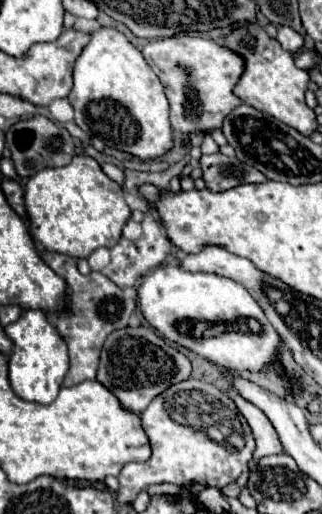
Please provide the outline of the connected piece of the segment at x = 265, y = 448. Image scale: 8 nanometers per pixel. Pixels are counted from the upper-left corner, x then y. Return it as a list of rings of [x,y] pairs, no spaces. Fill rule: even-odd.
[[[229,390],[229,396],[233,398],[233,402],[237,404],[239,412],[245,416],[245,420],[249,422],[251,430],[253,430],[253,438],[255,438],[255,452],[253,452],[252,460],[258,462],[261,456],[267,454],[283,454],[283,446],[279,442],[279,436],[273,428],[273,424],[269,422],[269,418],[251,402],[247,402],[245,398],[241,398],[235,390]]]

